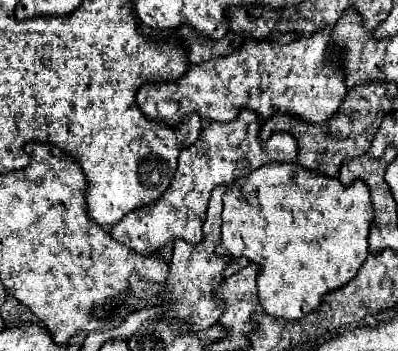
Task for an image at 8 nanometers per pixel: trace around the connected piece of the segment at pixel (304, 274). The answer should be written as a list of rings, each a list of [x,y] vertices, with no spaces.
[[[274,163],[240,177],[224,193],[222,237],[216,245],[218,257],[246,257],[260,267],[258,271],[258,299],[270,317],[302,319],[312,313],[322,297],[346,285],[368,255],[370,229],[370,191],[362,181],[344,187],[338,179],[310,173],[298,163]]]

